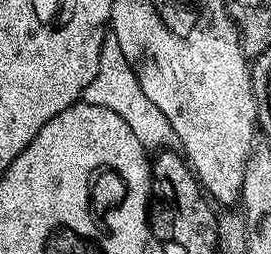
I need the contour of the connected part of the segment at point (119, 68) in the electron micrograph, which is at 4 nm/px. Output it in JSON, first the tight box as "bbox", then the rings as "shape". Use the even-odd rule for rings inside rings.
{"bbox":[81,36,175,148],"shape":[[[107,36],[104,40],[96,80],[88,84],[88,88],[82,93],[81,101],[116,112],[116,116],[120,116],[120,120],[124,120],[124,124],[132,128],[136,140],[140,140],[144,147],[170,148],[175,145],[174,129],[172,124],[168,124],[168,116],[164,116],[164,112],[160,112],[160,108],[156,108],[156,104],[152,104],[152,100],[144,96],[144,88],[140,88],[136,72],[132,72],[132,68],[124,60],[124,52],[120,52],[120,44],[116,44],[112,36]]]}

